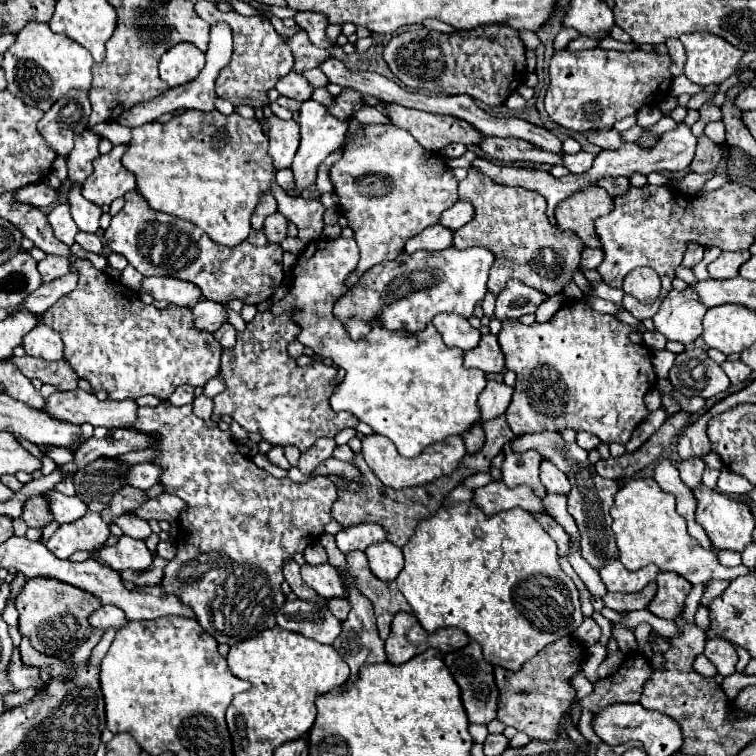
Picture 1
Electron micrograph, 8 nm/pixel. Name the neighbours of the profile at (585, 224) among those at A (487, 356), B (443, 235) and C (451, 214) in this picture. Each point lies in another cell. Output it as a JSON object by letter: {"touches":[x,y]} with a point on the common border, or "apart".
{"A":"apart","B":"apart","C":"apart"}

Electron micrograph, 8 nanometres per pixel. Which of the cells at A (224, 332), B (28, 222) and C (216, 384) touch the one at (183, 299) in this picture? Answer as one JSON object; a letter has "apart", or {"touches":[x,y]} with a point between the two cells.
{"A":"apart","B":{"touches":[180,305]},"C":"apart"}

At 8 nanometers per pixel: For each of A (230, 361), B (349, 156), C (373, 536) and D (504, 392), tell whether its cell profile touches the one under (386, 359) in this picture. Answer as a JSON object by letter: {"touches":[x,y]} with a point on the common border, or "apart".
{"A":{"touches":[291,319]},"B":{"touches":[357,262]},"C":"apart","D":{"touches":[478,401]}}

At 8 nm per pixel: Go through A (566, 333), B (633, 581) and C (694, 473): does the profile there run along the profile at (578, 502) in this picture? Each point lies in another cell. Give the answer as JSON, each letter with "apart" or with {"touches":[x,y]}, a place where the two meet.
{"A":{"touches":[538,432]},"B":{"touches":[606,561]},"C":"apart"}

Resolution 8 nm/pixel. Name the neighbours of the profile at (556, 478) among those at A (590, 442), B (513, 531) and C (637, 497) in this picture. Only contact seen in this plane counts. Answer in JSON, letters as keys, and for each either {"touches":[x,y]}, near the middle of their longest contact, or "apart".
{"A":"apart","B":"apart","C":"apart"}

